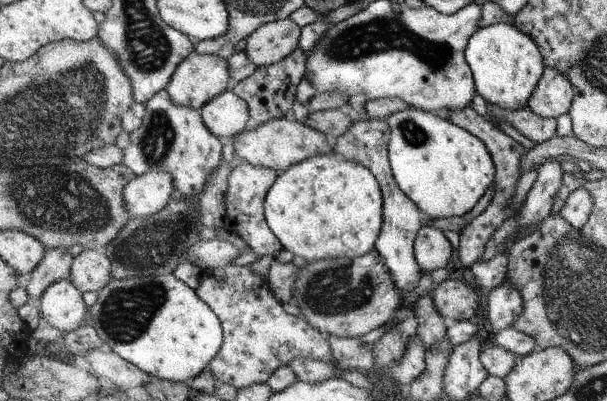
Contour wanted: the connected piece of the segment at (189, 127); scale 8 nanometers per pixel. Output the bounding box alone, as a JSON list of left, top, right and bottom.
[124,89,224,200]

